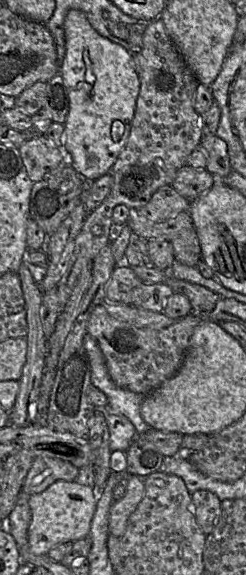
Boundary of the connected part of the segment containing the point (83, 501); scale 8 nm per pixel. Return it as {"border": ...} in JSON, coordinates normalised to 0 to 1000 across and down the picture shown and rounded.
{"border":[[[236,835],[163,859],[122,863],[126,906],[114,917],[114,955],[142,965],[191,965],[199,957],[260,943],[305,943],[366,930],[370,908],[390,887],[398,856],[382,847],[309,837]]]}

